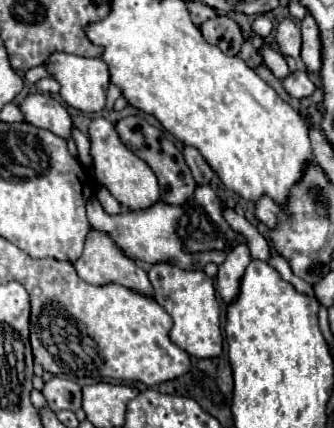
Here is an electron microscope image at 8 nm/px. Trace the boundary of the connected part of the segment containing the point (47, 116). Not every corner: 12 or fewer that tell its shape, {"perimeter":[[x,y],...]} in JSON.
{"perimeter":[[30,95],[20,109],[28,123],[72,139],[72,117],[54,97]]}

